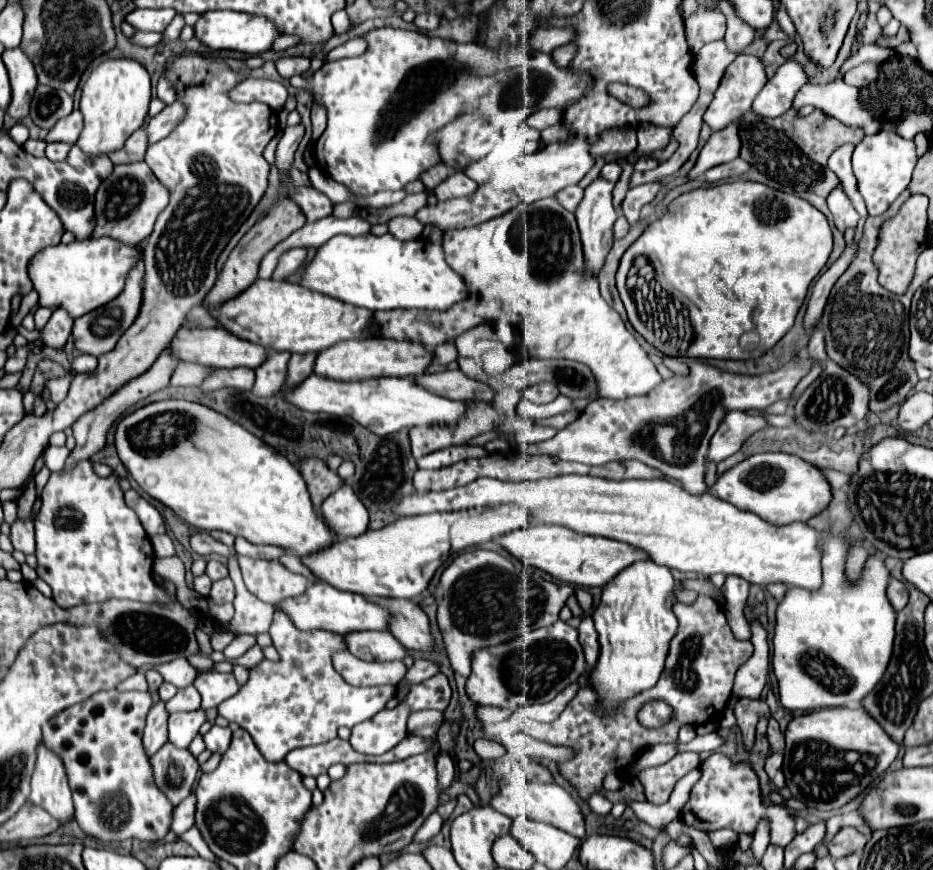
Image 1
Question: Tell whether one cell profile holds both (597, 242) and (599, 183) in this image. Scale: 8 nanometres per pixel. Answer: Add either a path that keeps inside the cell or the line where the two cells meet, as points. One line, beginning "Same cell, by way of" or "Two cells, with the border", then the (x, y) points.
Same cell, by way of (588, 236), (585, 213)

